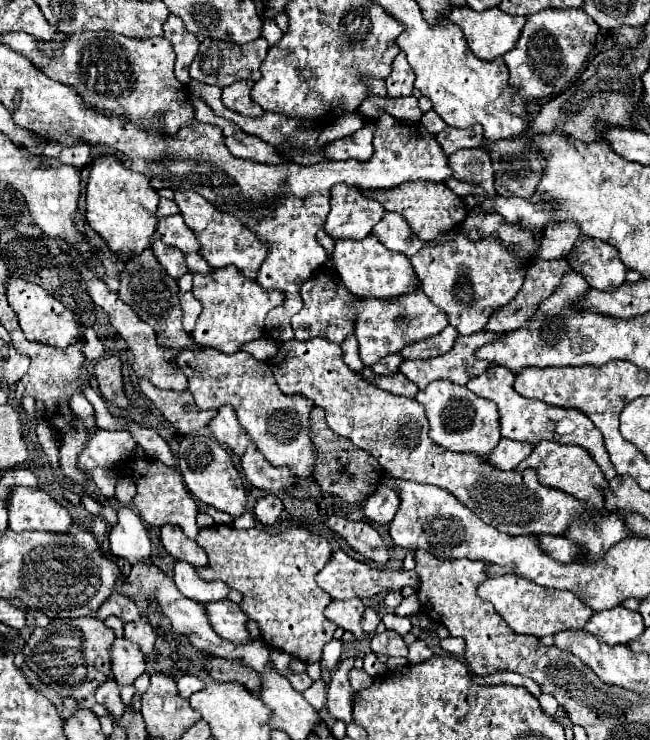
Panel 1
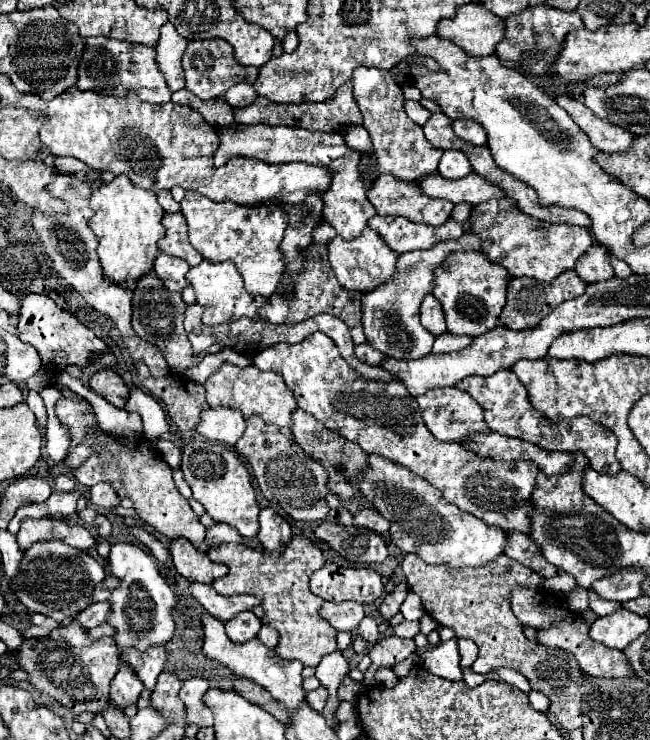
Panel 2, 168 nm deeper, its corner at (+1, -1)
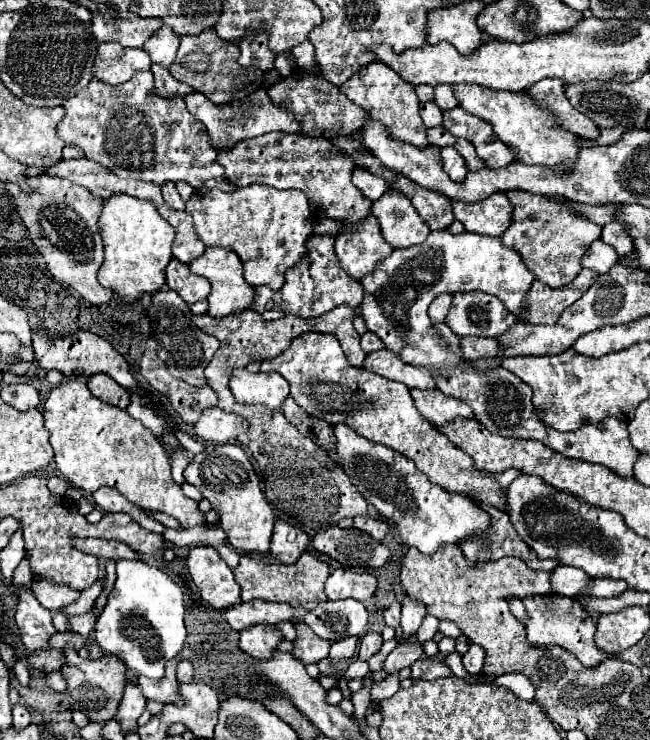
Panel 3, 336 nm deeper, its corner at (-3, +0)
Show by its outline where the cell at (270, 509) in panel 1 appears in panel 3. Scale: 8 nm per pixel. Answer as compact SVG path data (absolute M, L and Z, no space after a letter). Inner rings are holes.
M277 519L275 527L273 527L273 537L271 537L271 547L269 553L281 561L281 563L295 563L299 559L299 555L307 549L307 533L303 533L301 529Z

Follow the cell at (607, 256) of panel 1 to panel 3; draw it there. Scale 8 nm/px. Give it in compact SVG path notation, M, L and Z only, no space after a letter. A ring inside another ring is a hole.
M595 241L587 249L587 253L583 255L581 265L585 269L591 269L591 271L595 271L595 273L601 275L601 273L609 271L617 261L619 261L619 257L615 255L615 249L613 247L607 247L603 241Z

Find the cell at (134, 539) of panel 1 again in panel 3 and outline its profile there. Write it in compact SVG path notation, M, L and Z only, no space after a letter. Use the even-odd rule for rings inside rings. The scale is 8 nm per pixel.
M119 559L117 581L97 619L95 639L103 651L119 655L129 669L151 679L161 679L165 663L179 655L183 647L183 613L183 593L169 575L141 559Z

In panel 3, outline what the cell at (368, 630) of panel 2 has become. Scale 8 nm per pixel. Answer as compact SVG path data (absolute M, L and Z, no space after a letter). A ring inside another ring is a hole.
M369 631L361 637L359 641L359 659L367 661L373 653L377 653L383 645L383 639L381 639L381 633L375 633L375 631Z

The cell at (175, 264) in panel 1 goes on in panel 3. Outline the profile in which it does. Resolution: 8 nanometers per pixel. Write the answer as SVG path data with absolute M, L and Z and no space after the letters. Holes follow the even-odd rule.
M171 259L171 263L167 265L167 287L177 291L189 305L205 299L211 291L211 285L207 283L207 279L199 275L191 275L189 265L177 259Z

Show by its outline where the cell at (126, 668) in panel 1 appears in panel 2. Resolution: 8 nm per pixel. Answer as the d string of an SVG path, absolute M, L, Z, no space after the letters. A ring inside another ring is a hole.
M121 664L119 672L111 680L111 702L119 708L127 708L131 704L137 704L141 692L143 692L143 682L135 676L133 668Z

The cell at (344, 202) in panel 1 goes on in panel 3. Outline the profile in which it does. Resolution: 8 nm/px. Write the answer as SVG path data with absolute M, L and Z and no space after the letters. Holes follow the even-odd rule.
M275 131L263 137L237 141L231 149L221 149L217 153L217 161L225 167L225 177L231 183L239 187L261 183L275 189L301 189L309 199L313 215L331 217L343 225L365 221L373 205L373 201L361 195L351 183L351 159L343 155L343 151L331 143L331 139L325 137Z

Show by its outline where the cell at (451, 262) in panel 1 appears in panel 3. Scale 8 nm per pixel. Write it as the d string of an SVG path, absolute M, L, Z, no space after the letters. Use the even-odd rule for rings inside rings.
M481 291L453 293L453 303L445 319L451 331L459 337L497 337L515 321L517 317L497 297Z

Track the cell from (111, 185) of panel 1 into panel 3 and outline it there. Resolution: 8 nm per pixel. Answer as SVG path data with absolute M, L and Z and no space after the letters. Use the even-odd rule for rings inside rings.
M115 193L103 203L103 213L97 225L105 247L105 263L99 269L99 283L111 287L125 301L159 291L165 283L165 267L171 261L175 229L159 215L155 205L147 199Z

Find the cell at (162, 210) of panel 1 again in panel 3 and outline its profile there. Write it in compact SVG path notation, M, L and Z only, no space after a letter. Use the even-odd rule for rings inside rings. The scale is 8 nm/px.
M163 183L161 185L161 191L163 191L163 199L165 199L165 203L171 207L171 209L185 209L185 203L183 203L183 199L179 197L179 193L177 193L177 189L175 189L175 183Z

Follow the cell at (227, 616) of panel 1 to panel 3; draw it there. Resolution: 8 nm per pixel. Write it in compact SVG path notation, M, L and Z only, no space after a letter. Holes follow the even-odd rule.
M251 625L239 633L239 647L255 659L269 659L283 633L275 625Z

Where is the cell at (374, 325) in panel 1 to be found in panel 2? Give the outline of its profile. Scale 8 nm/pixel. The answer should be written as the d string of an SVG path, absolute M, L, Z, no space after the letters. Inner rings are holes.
M427 294L421 304L421 324L435 336L445 332L445 320L439 300L435 300L433 294Z

